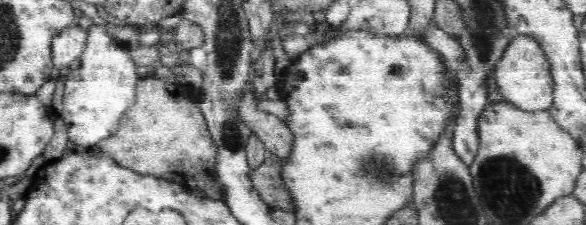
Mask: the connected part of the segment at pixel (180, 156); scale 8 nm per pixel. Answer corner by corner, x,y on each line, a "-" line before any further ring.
152,74
136,80
133,105
122,115
116,133
98,142
97,148
104,149
120,166
134,173
176,179
206,198
224,199
224,185
217,169
220,149
209,131
200,99
188,93
177,95
174,91
175,86
170,82

